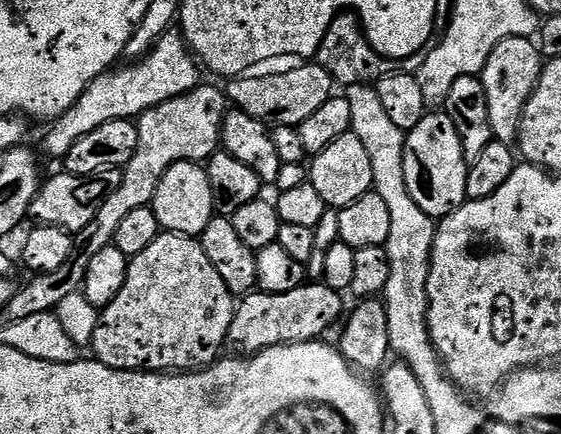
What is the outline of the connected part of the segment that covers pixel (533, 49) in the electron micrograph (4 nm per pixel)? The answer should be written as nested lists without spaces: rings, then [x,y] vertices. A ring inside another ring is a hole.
[[[507,37],[492,49],[492,57],[488,57],[480,78],[484,93],[488,93],[488,121],[492,121],[497,142],[517,144],[522,114],[540,81],[543,66],[542,52],[533,38]]]

